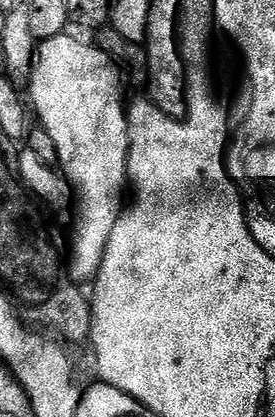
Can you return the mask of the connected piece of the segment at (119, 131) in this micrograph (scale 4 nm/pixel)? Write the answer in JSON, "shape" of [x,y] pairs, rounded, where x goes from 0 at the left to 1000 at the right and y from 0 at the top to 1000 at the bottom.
{"shape":[[[229,84],[218,89],[193,89],[189,94],[175,94],[171,98],[149,101],[135,110],[131,134],[124,139],[120,165],[113,170],[109,199],[102,211],[102,230],[109,228],[109,237],[102,233],[105,249],[124,249],[124,261],[138,269],[138,281],[145,288],[149,307],[160,307],[175,314],[175,324],[189,324],[189,343],[204,343],[204,362],[211,365],[211,396],[218,398],[222,412],[233,417],[244,434],[255,439],[258,453],[269,456],[269,470],[276,475],[276,513],[284,511],[284,532],[269,540],[269,609],[258,616],[247,616],[247,652],[258,664],[269,667],[273,676],[302,679],[298,674],[320,674],[320,679],[338,676],[345,667],[353,667],[356,652],[371,645],[371,624],[378,621],[378,612],[385,609],[385,595],[393,592],[393,578],[407,573],[407,544],[422,544],[422,535],[429,532],[429,520],[444,511],[451,499],[451,480],[444,482],[444,451],[455,456],[465,444],[465,427],[458,422],[458,393],[465,391],[465,372],[473,369],[473,302],[465,297],[465,261],[451,249],[444,254],[444,199],[451,209],[451,194],[440,194],[429,187],[429,173],[436,173],[433,158],[418,153],[411,144],[404,144],[400,134],[385,129],[371,118],[360,115],[353,106],[338,108],[309,108],[298,98],[280,98],[276,91],[255,89],[258,84]]]}

